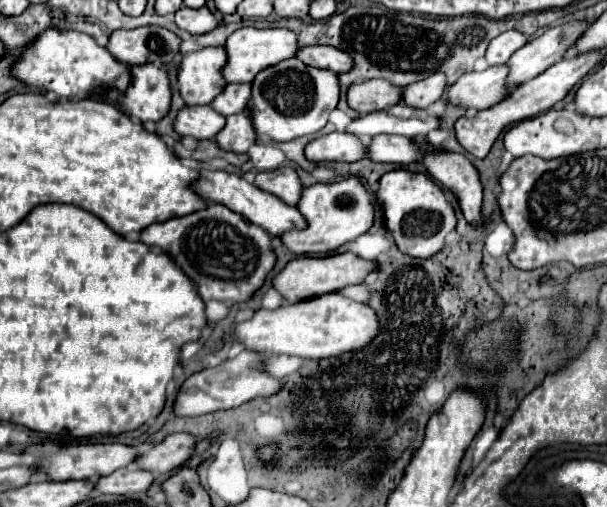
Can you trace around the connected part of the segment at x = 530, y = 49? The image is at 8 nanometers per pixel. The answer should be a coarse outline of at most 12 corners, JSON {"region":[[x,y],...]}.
{"region":[[584,23],[528,41],[508,61],[514,89],[562,59]]}

